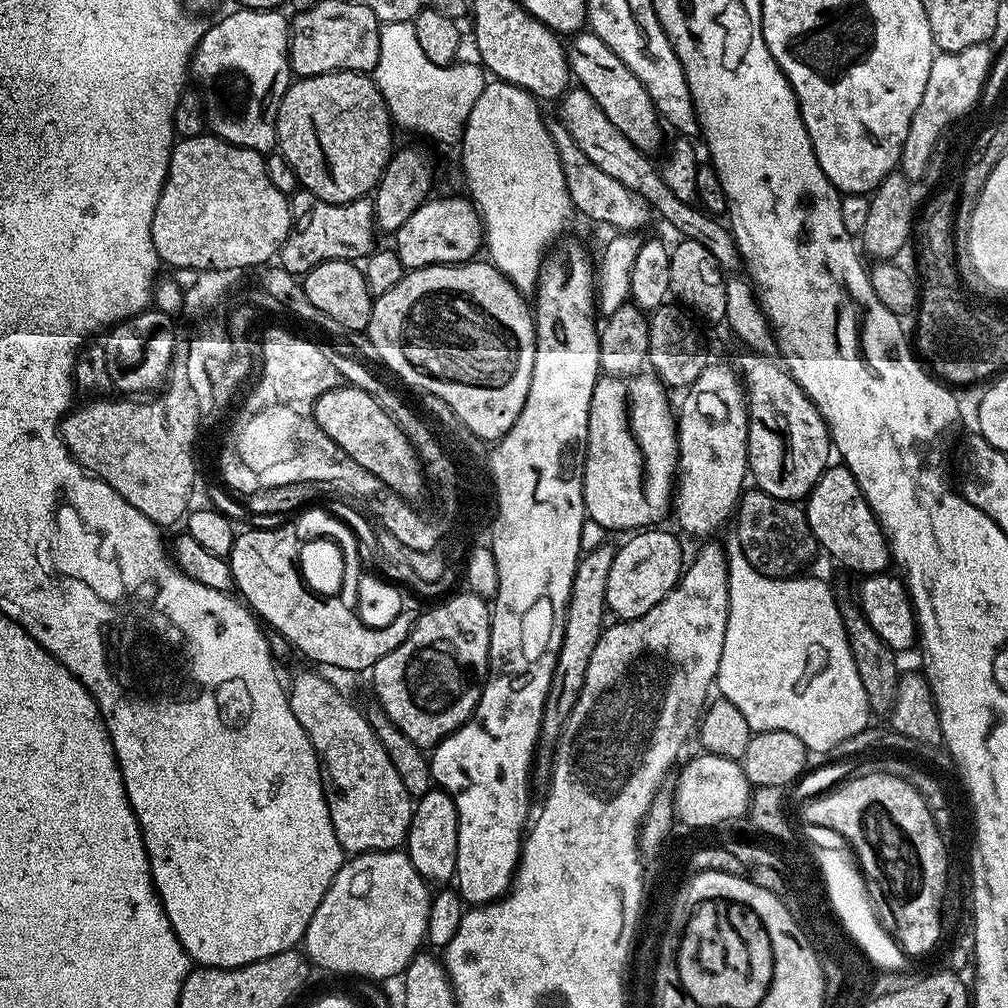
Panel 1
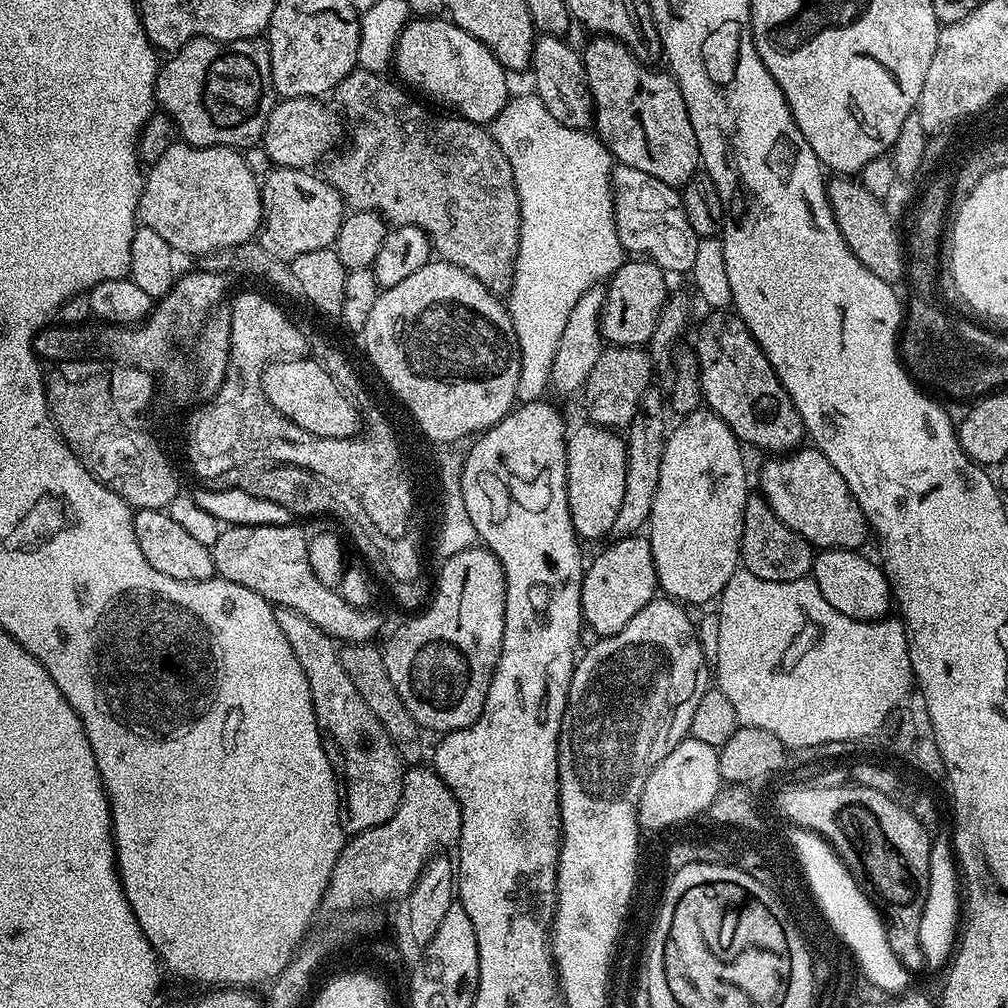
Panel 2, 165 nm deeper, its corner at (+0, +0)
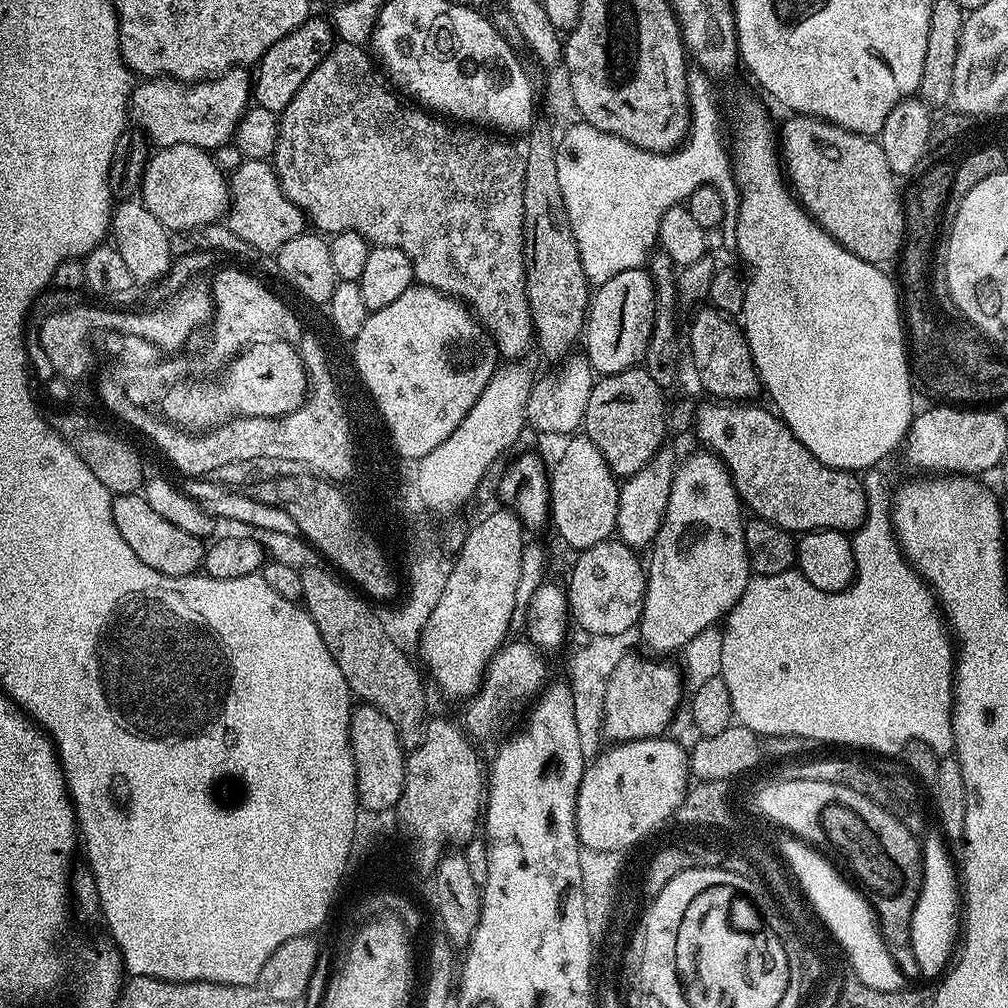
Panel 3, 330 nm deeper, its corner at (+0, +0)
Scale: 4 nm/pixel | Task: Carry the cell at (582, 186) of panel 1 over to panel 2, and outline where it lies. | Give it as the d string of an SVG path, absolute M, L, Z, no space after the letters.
M621 163L612 169L612 186L616 229L625 253L650 260L668 274L691 273L700 237L686 218L680 192L666 186L666 182L658 182L658 178L650 178L650 174L642 174L642 170Z

